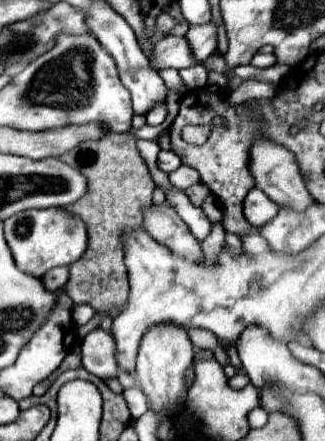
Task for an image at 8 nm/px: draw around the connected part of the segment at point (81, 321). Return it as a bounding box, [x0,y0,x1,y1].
[72,304,94,326]

